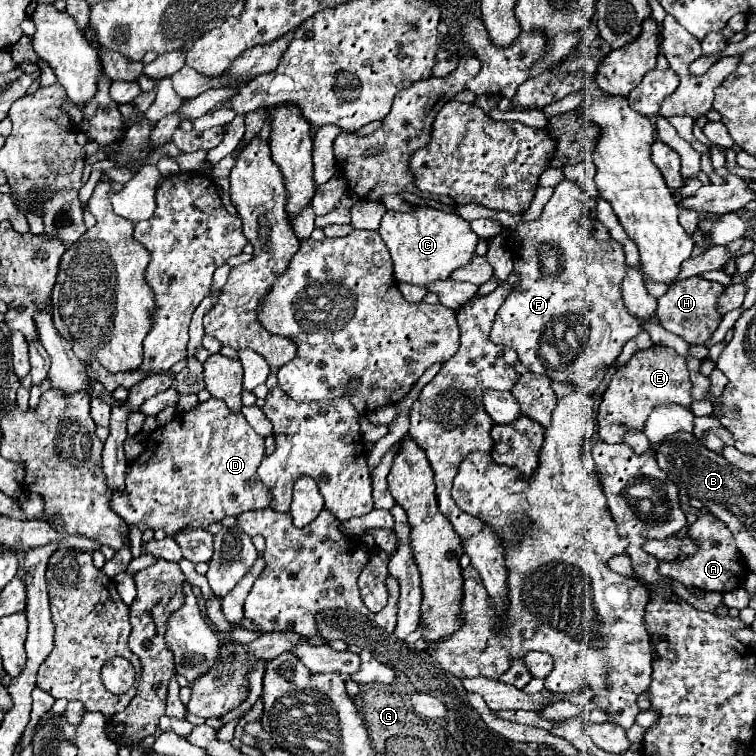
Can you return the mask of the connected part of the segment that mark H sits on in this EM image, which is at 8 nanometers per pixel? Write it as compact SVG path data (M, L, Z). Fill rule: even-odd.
M689 277L685 281L677 281L665 295L658 299L657 316L661 325L671 333L683 337L689 345L703 345L713 335L717 325L721 323L721 315L717 313L717 299L723 295L723 285L713 281L703 281L701 277Z

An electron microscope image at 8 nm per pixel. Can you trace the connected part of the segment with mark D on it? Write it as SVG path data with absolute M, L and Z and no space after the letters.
M211 397L209 401L199 403L195 409L191 409L191 411L187 411L187 413L175 415L175 419L173 419L171 423L159 427L155 433L149 435L147 447L145 447L145 451L141 453L141 457L139 457L137 461L133 461L133 463L127 465L125 489L123 489L121 493L113 493L113 497L111 497L111 507L113 507L113 511L115 511L117 515L121 515L121 519L125 519L125 523L135 525L135 527L139 527L141 531L145 531L147 527L151 527L151 529L159 529L159 527L161 527L161 529L165 529L165 533L167 533L169 537L175 537L175 533L181 531L181 529L185 529L185 527L205 529L207 525L217 523L217 521L221 521L221 519L227 517L227 515L237 517L239 513L249 511L249 509L263 509L263 507L269 507L271 497L269 497L265 485L261 483L261 479L257 477L257 467L259 467L261 459L265 457L265 445L263 445L263 441L265 441L265 439L263 439L261 435L257 435L257 433L253 431L253 427L245 421L243 413L233 413L233 411L229 411L229 409L225 407L225 403L221 403L221 399L213 399L213 397Z

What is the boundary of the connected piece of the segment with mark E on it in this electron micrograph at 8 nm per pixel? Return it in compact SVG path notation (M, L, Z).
M649 347L645 351L637 351L623 367L615 371L607 391L603 393L603 401L597 413L597 433L605 443L623 443L625 431L637 429L643 431L645 419L657 405L677 403L683 407L691 405L691 381L689 371L685 367L685 359L677 355L677 351L669 351L669 347Z

